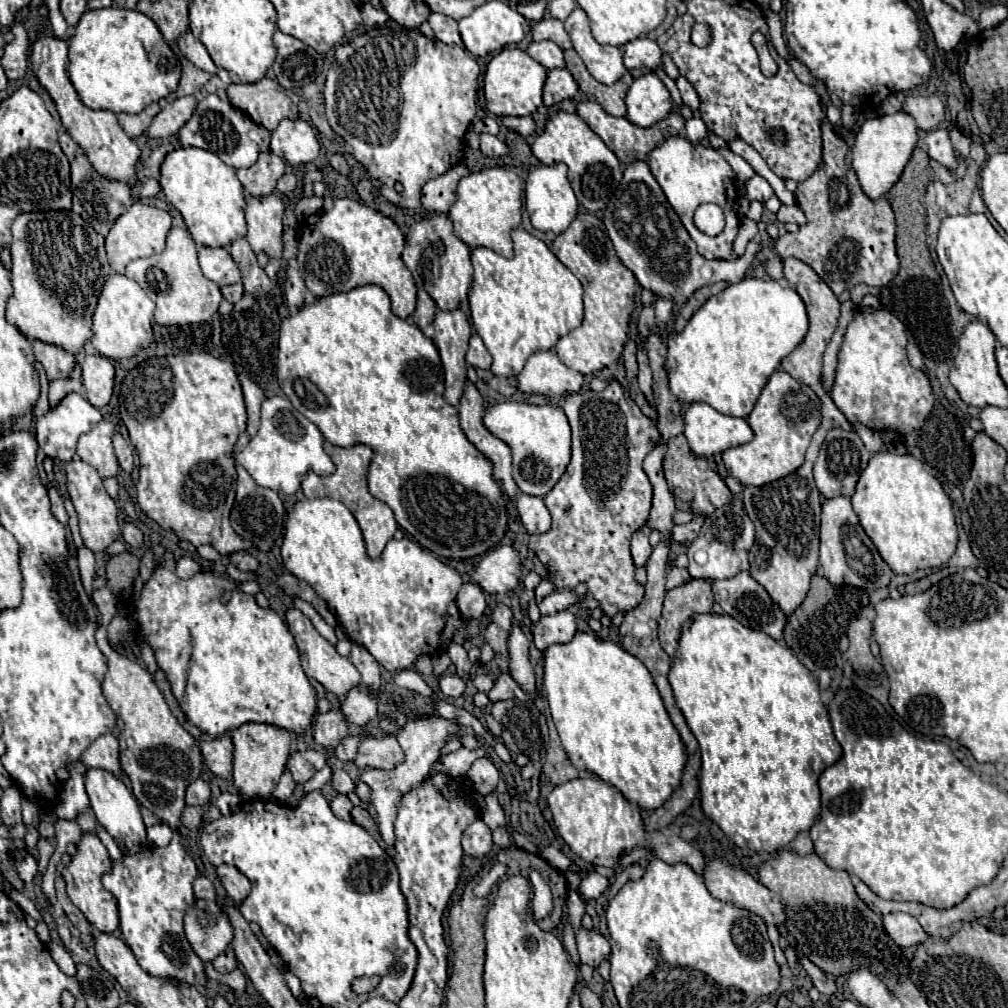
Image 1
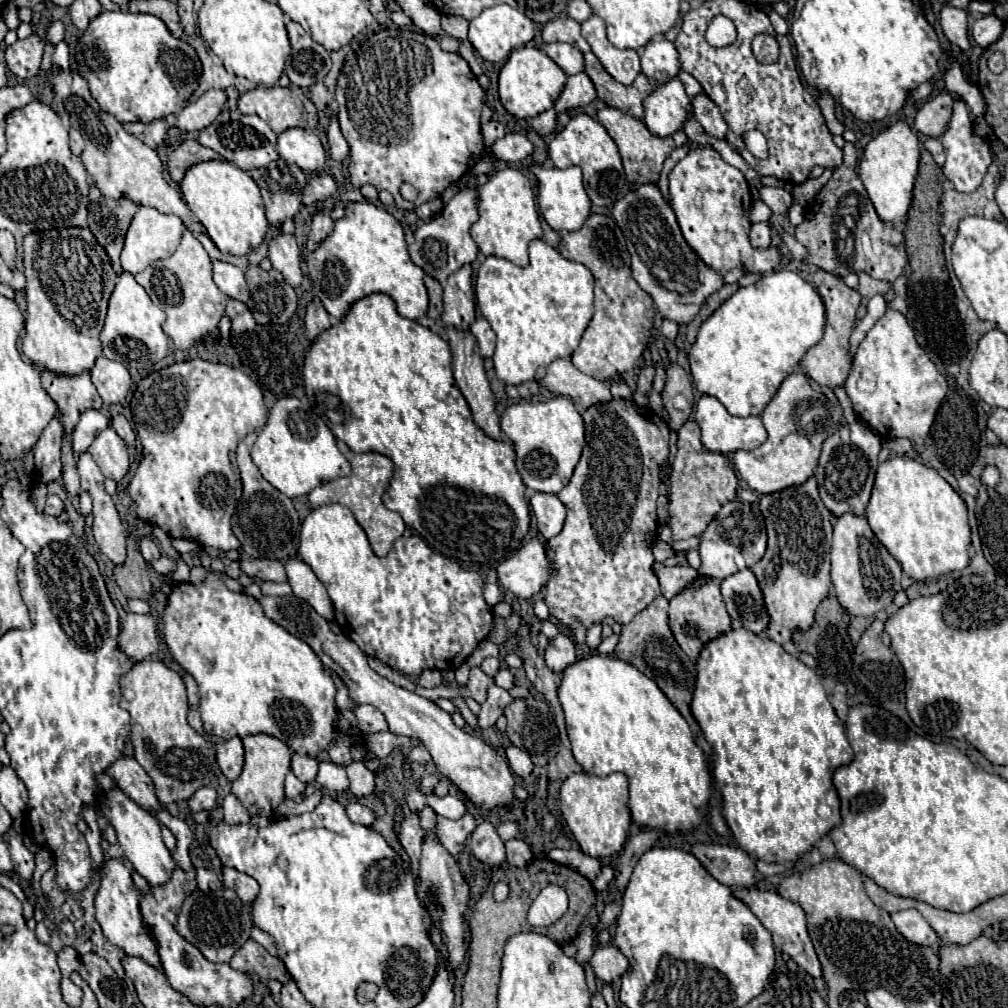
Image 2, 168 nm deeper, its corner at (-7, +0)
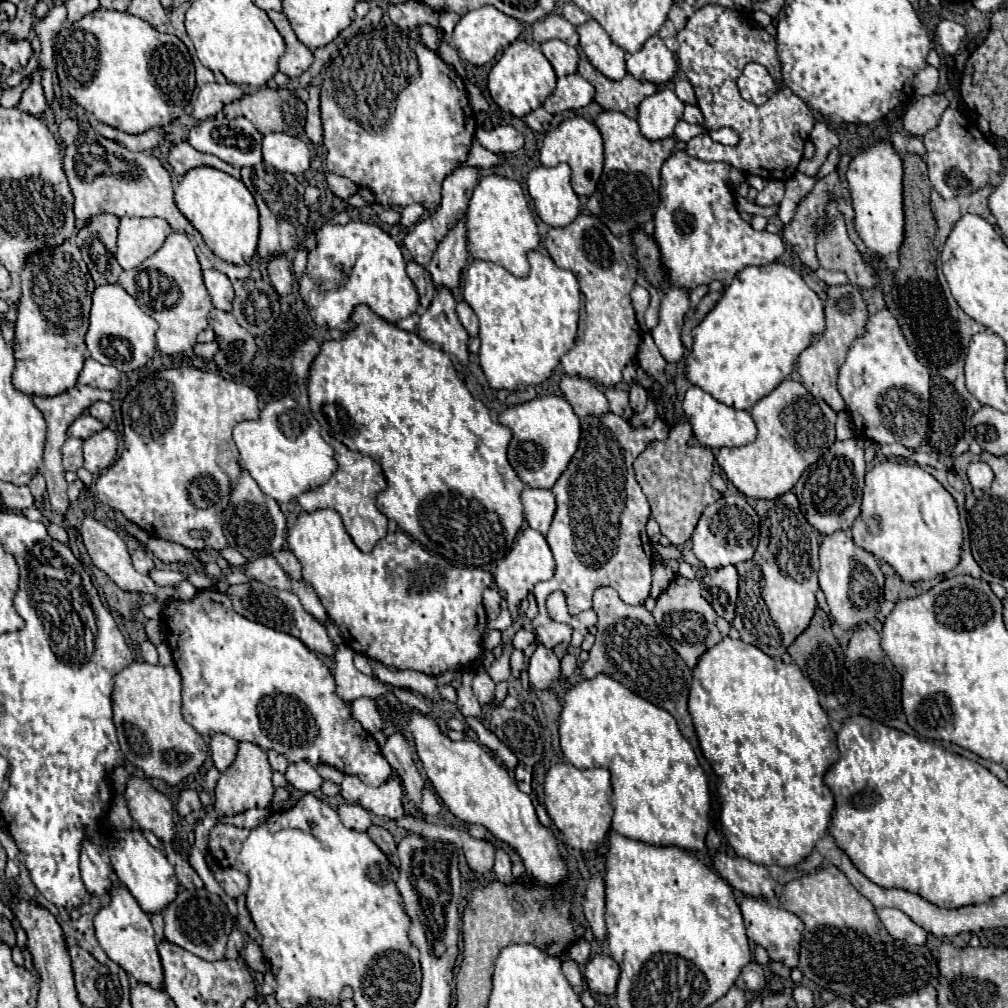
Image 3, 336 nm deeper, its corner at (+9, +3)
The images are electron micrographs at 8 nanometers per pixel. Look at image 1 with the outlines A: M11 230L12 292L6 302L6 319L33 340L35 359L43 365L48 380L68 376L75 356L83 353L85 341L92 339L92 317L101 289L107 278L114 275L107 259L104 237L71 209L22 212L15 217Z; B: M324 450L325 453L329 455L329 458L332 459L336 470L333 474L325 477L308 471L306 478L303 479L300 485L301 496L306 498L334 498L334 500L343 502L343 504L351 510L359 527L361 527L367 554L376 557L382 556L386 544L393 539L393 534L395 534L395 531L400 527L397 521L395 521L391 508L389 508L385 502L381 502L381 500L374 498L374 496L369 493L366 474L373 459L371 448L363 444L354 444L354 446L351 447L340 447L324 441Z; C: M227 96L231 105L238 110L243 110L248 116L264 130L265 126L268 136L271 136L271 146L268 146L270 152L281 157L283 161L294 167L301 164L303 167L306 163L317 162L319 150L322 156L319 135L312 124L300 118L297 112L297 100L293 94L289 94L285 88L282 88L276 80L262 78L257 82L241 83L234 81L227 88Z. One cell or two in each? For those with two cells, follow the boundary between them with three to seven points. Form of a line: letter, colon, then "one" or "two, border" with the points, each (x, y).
A: two, border (33, 340), (40, 339), (53, 343), (69, 351), (74, 356)
B: one
C: two, border (298, 117), (284, 118), (274, 129), (267, 132)

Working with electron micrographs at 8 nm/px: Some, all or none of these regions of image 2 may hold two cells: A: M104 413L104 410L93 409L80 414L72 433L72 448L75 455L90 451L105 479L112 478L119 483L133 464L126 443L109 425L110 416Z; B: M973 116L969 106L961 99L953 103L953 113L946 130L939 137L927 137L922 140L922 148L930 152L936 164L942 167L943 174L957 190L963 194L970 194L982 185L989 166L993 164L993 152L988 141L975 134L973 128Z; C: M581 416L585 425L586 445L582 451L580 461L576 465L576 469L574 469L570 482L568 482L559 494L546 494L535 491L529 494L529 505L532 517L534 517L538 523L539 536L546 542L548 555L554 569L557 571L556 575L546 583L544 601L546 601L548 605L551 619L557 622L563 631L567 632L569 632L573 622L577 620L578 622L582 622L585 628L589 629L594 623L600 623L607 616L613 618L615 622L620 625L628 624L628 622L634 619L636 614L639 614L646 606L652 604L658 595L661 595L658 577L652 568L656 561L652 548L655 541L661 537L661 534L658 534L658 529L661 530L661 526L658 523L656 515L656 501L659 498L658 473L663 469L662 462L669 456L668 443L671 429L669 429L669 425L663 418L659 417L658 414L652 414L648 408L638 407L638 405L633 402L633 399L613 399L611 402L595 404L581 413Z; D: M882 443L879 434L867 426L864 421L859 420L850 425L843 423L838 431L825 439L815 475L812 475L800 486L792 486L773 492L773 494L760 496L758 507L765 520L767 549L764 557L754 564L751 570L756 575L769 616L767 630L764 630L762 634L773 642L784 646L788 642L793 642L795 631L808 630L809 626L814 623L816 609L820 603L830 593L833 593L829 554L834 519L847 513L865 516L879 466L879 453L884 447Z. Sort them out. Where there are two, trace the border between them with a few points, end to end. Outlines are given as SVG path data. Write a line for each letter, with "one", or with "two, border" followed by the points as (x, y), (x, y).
A: two, border (108, 424), (93, 439), (89, 445), (89, 450)
B: two, border (939, 137), (938, 139), (944, 153), (942, 166)
C: two, border (557, 494), (557, 497), (566, 509), (564, 523), (559, 532), (550, 537), (546, 542)
D: two, border (815, 475), (819, 498), (825, 509), (834, 518)

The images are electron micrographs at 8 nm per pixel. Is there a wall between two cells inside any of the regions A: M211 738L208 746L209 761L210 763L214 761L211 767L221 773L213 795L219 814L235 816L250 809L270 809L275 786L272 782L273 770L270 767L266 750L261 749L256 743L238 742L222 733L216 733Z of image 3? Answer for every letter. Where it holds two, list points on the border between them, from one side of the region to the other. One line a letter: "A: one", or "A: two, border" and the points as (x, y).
A: two, border (238, 742), (236, 754), (223, 773)

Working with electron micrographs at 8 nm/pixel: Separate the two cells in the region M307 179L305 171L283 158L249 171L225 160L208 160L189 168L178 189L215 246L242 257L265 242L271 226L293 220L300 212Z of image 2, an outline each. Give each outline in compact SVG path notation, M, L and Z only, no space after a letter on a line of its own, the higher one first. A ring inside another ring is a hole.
M283 158L270 162L267 166L247 171L254 179L264 201L269 227L282 225L287 220L293 220L302 208L302 198L306 189L308 174L296 164L290 164Z
M225 160L200 162L187 170L179 184L188 208L206 227L207 236L223 253L246 256L265 242L270 230L260 188L247 171Z

